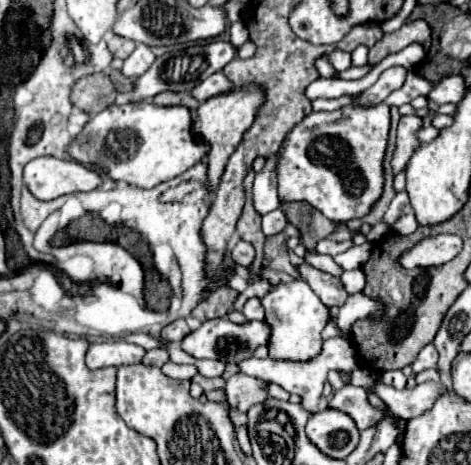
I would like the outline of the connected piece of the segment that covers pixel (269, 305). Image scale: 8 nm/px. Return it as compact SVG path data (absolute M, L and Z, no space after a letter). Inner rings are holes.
M291 280L281 282L271 288L263 296L263 308L265 308L265 322L271 326L271 338L269 338L269 356L275 360L293 360L293 362L307 362L319 354L323 348L321 330L327 324L327 306L321 302L321 298L307 286L303 280ZM309 336L311 336L311 356L309 356Z

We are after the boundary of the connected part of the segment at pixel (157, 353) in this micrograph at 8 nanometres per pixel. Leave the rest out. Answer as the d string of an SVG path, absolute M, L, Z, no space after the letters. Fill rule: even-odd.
M155 348L155 350L149 350L149 352L145 354L143 364L145 364L145 366L159 366L159 368L161 368L167 360L169 360L167 350L163 350L163 348Z

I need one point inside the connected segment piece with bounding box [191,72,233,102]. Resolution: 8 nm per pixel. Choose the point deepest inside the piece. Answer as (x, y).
(218, 83)

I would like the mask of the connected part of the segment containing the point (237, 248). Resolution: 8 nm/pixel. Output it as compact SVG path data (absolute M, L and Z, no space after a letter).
M239 240L239 242L231 248L229 254L231 254L233 262L243 264L243 266L249 266L249 264L253 262L253 258L255 258L255 250L253 250L253 246L251 246L249 242L245 242L245 240Z

